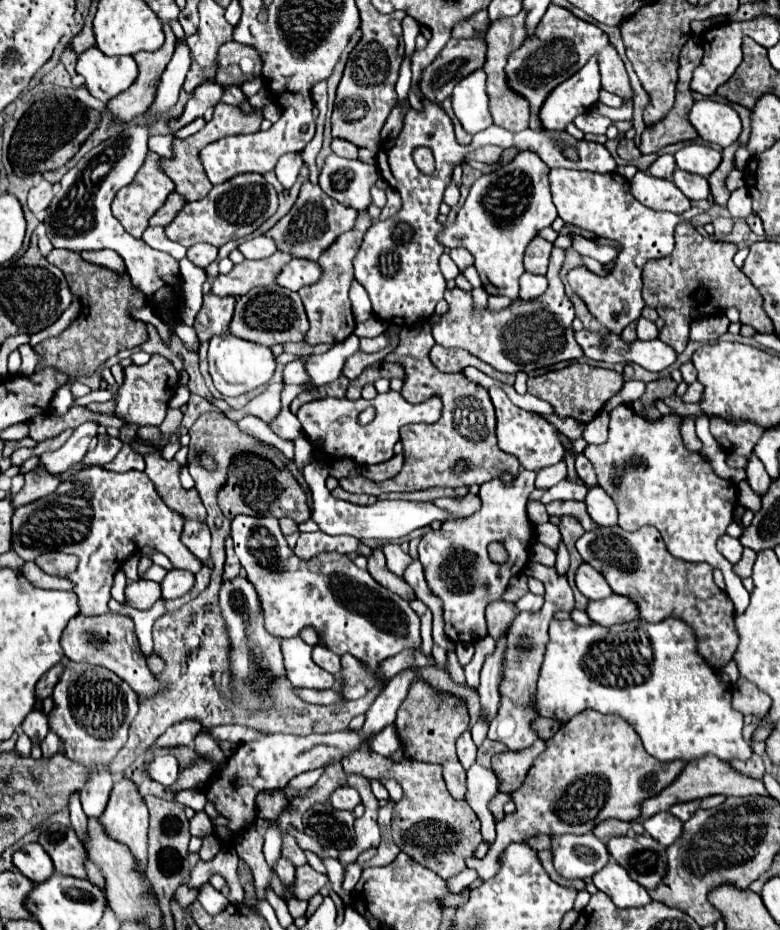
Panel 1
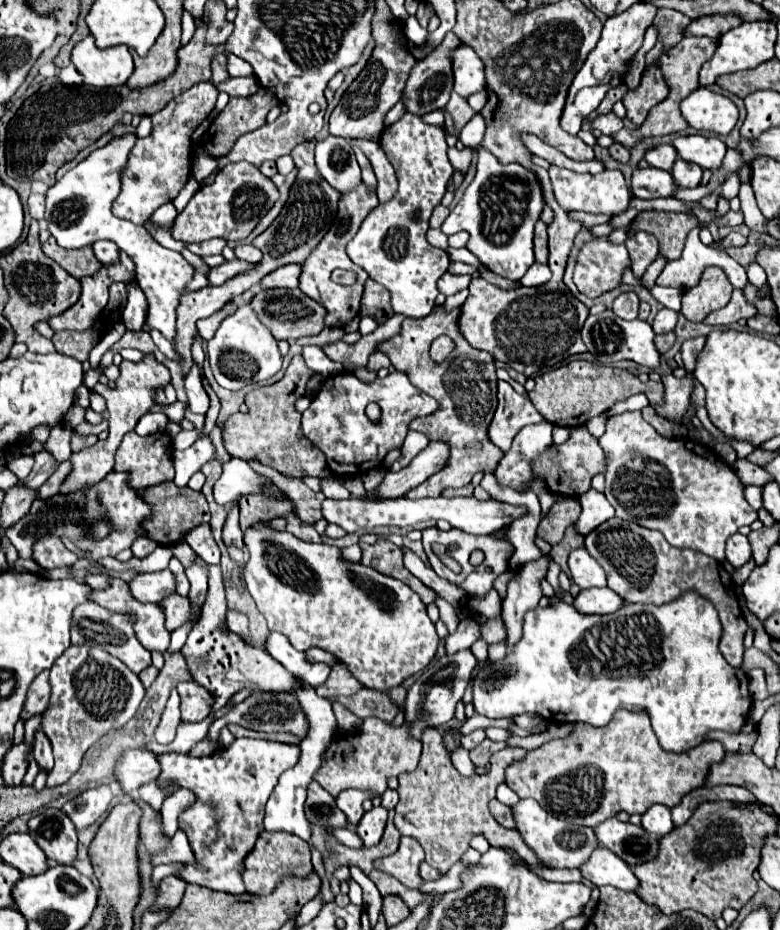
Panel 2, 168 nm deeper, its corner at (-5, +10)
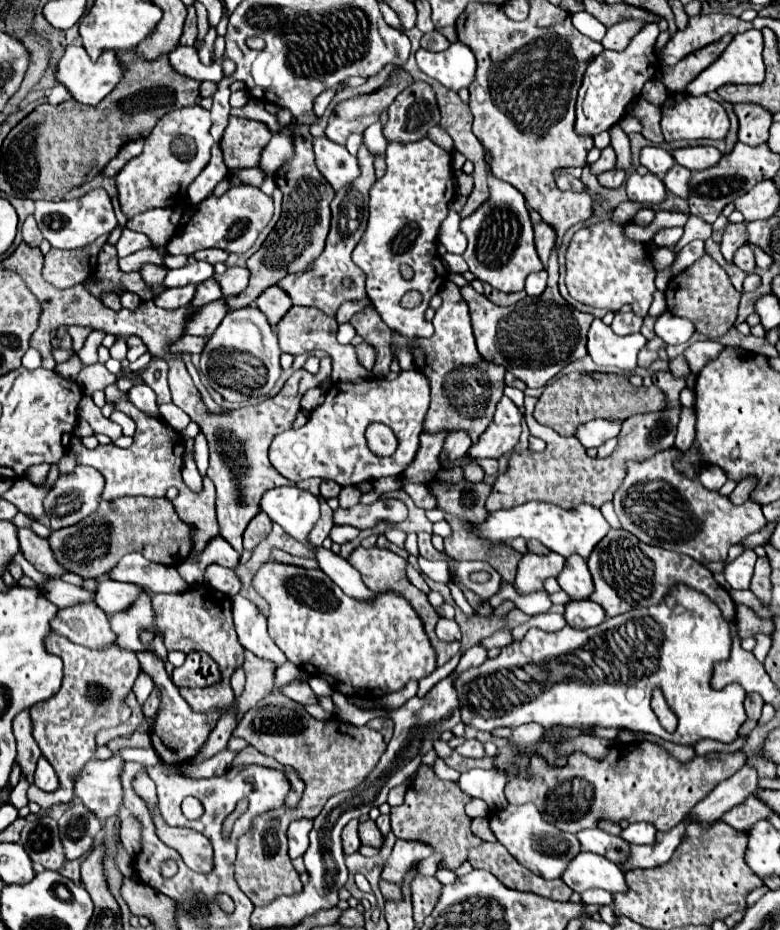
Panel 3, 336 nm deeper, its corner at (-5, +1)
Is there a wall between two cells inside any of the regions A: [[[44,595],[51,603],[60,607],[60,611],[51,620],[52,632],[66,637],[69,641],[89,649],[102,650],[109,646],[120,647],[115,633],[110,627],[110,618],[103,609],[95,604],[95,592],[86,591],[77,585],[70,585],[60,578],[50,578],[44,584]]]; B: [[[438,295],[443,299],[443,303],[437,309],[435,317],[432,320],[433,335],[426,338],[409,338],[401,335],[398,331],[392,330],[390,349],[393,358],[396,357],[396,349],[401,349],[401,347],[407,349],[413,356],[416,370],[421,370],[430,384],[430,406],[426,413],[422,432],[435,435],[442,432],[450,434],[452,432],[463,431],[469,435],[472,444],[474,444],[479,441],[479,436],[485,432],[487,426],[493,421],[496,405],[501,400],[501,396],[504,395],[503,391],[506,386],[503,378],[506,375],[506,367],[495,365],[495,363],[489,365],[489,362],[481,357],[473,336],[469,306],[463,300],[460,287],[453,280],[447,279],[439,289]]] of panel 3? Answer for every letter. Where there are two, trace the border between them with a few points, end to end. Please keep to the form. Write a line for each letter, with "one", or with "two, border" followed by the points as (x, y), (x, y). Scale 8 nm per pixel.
A: two, border (94, 602), (77, 602), (71, 606), (60, 608)
B: one

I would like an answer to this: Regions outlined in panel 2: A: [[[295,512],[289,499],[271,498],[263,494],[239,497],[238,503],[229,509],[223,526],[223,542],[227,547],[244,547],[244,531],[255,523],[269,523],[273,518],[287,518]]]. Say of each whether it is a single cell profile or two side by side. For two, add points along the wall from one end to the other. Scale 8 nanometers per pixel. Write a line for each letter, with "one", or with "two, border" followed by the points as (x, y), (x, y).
A: two, border (238, 503), (239, 527), (243, 531)

